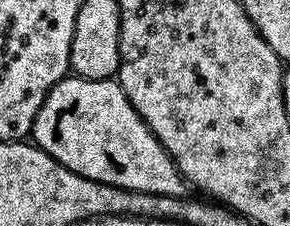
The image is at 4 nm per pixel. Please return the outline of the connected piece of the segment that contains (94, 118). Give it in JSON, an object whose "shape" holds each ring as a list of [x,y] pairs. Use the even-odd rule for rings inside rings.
{"shape":[[[67,75],[60,83],[56,83],[56,87],[52,87],[52,91],[48,91],[40,111],[36,111],[32,141],[45,153],[52,155],[56,163],[68,167],[68,171],[76,175],[84,175],[84,179],[124,187],[128,191],[144,191],[152,195],[187,196],[188,186],[181,171],[168,155],[168,151],[164,151],[160,139],[152,135],[148,123],[140,119],[136,107],[128,103],[128,95],[124,95],[117,80],[101,81]]]}

